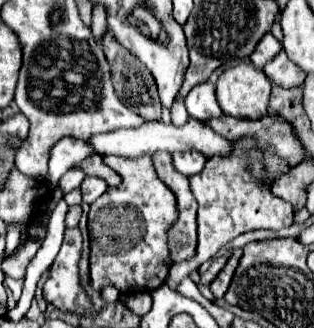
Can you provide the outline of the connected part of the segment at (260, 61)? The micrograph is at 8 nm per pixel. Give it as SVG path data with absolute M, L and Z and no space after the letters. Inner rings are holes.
M266 33L266 35L262 37L262 41L256 45L256 49L254 49L254 53L250 55L250 59L252 59L254 67L262 69L262 67L264 67L270 59L274 59L274 55L278 55L280 51L282 51L280 41L278 41L272 33Z

